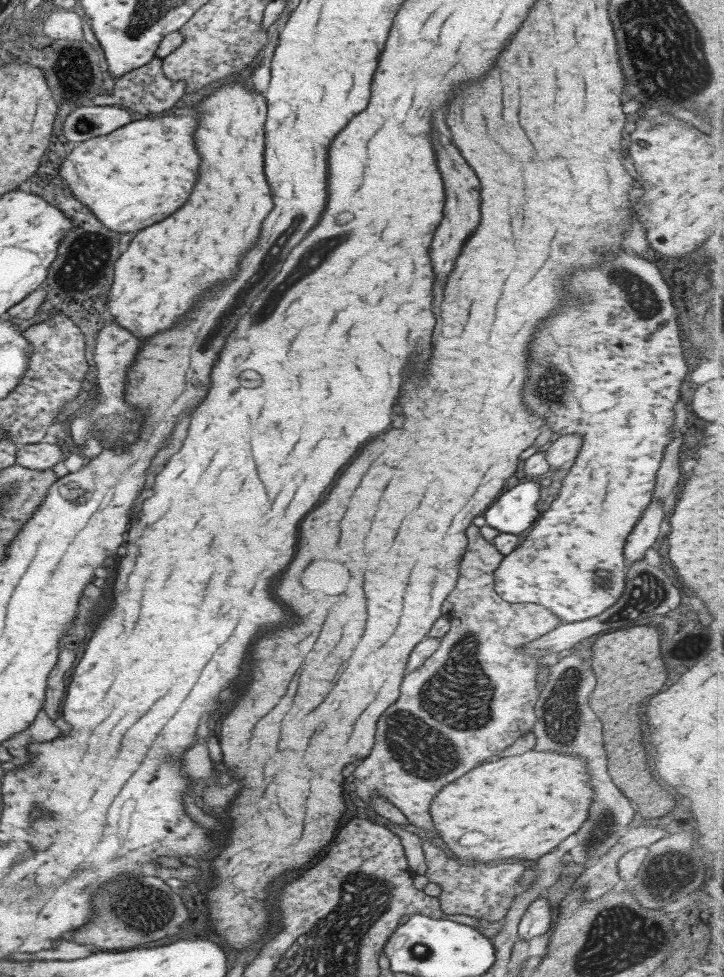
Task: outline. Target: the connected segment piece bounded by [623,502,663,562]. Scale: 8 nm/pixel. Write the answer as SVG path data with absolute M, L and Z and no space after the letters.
M651 502L643 516L639 518L639 522L635 524L633 532L629 534L629 538L625 540L625 548L623 548L623 556L627 562L635 562L639 558L643 558L643 552L655 542L657 534L659 534L659 524L663 520L663 510L659 502Z

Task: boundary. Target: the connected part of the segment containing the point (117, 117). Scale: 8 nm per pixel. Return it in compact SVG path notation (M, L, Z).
M81 106L65 116L61 126L62 140L68 146L85 142L89 138L110 134L113 130L131 122L128 110L120 106Z

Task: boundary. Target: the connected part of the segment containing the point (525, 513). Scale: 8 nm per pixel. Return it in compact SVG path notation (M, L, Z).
M535 477L507 490L503 488L481 515L486 525L498 532L514 535L525 533L539 516L535 502L543 499L544 495Z

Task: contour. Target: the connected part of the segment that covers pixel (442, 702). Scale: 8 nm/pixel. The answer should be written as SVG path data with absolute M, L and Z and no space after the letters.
M473 524L467 525L467 528L465 528L465 536L467 538L467 550L465 550L465 554L463 554L460 560L456 586L454 590L446 596L447 602L451 603L451 610L446 616L449 621L449 629L440 638L439 648L436 648L431 653L431 656L423 661L423 664L421 664L419 668L411 672L405 672L405 676L403 676L403 680L401 680L401 686L399 686L399 698L381 714L381 718L379 718L379 722L377 722L375 744L373 744L371 754L369 754L365 760L361 760L361 764L353 770L353 776L355 776L355 780L357 780L357 782L353 782L357 786L355 792L365 804L368 804L368 798L371 795L381 795L383 798L386 798L387 801L393 803L393 806L396 806L405 815L405 818L408 820L407 823L413 824L413 826L417 826L417 828L427 832L435 832L428 810L433 794L437 794L437 790L441 790L441 786L449 784L451 780L455 780L455 778L459 778L459 776L465 774L465 772L477 767L485 758L489 758L489 756L493 758L493 756L497 755L504 748L513 744L519 736L523 736L525 732L531 730L536 719L533 704L535 704L537 694L539 694L540 690L540 688L537 688L537 682L535 681L537 670L539 670L539 668L541 668L541 670L543 670L543 668L549 670L549 668L559 660L559 653L557 652L540 656L539 660L537 660L535 656L527 656L526 654L525 656L521 656L521 654L517 654L524 644L539 638L542 634L549 632L551 629L555 629L555 626L559 626L561 621L559 621L557 617L553 617L553 614L542 606L504 602L493 589L493 570L501 563L501 554L499 554L499 551L491 542L481 536L479 527Z

